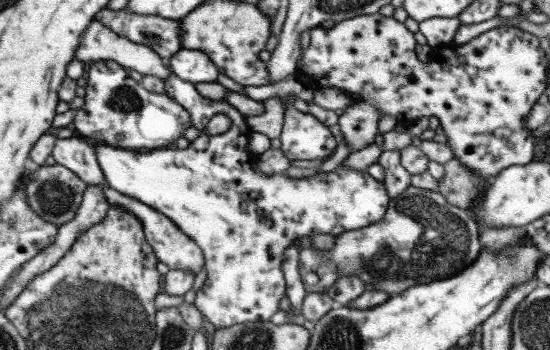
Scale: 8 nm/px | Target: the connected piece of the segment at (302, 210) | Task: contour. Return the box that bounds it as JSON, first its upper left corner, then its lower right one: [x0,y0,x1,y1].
[96,71,390,328]

